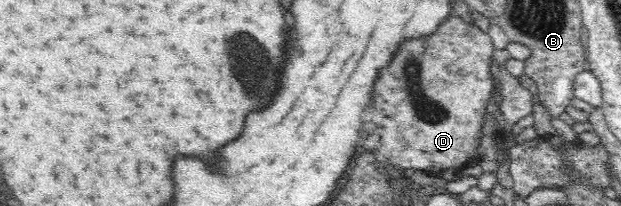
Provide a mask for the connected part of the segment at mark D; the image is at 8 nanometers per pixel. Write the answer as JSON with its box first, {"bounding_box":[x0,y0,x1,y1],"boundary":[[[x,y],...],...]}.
{"bounding_box":[371,16,494,172],"boundary":[[[449,16],[431,36],[407,40],[391,64],[379,70],[375,80],[375,96],[371,104],[371,122],[377,126],[380,142],[373,152],[391,165],[417,171],[442,172],[465,166],[465,160],[475,154],[477,140],[487,120],[487,102],[494,94],[491,65],[494,60],[494,45],[490,36],[482,32],[473,22]]]}

